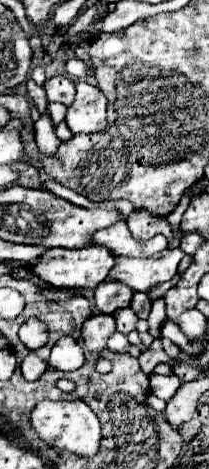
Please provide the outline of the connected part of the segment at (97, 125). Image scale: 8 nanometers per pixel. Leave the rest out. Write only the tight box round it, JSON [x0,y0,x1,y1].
[66,83,106,133]

